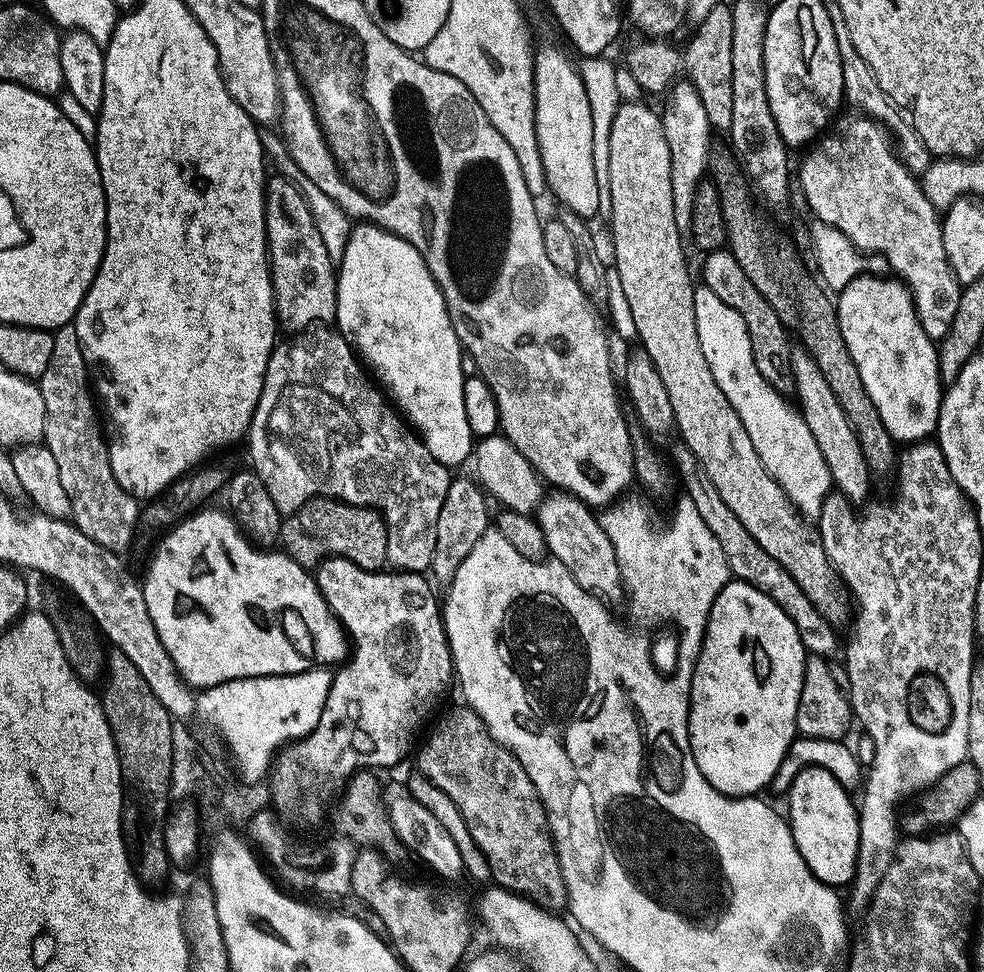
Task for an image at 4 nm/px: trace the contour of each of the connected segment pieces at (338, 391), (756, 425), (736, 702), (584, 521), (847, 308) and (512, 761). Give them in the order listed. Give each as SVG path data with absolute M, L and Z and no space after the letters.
M339 334L324 336L309 344L277 343L270 358L262 398L246 437L248 452L252 455L250 468L266 482L274 506L278 506L284 518L320 496L376 509L388 527L388 564L398 572L424 574L434 562L438 517L442 515L442 506L446 506L446 494L454 476L438 458L434 458L434 454L430 454L424 441L405 423L401 413L389 403L370 376L368 381L367 375L369 373L352 345Z
M707 293L705 297L706 302L697 305L699 342L720 388L746 428L764 468L807 521L819 521L825 498L831 495L834 485L814 434L810 433L803 415L793 405L792 409L785 397L758 374L753 344L742 316L716 295Z
M733 582L725 586L722 594L718 594L718 598L714 602L712 613L710 614L708 630L704 633L702 654L698 658L696 673L692 679L692 709L690 710L690 718L688 719L688 729L690 730L690 742L692 743L694 762L698 762L698 770L702 770L706 782L710 782L710 786L714 786L714 790L718 790L723 796L733 798L755 797L757 794L763 793L760 791L763 788L767 789L771 785L773 778L778 774L778 766L782 766L782 762L786 758L790 746L798 738L796 731L798 706L802 702L804 671L808 665L809 655L810 653L804 649L804 643L800 637L798 626L794 626L794 622L790 622L790 618L786 618L786 610L782 610L782 606L778 606L766 594L762 594L762 590L758 590L749 584Z
M559 490L549 491L544 499L540 501L538 509L538 523L548 544L551 559L564 567L582 590L586 590L598 600L615 606L620 599L625 599L626 596L622 560L618 555L617 545L605 534L601 521L597 517L595 520L592 516L595 516L593 509L589 508L588 505L571 496L568 492Z
M864 274L838 296L842 338L850 346L850 358L862 374L862 386L870 394L870 400L878 410L886 430L900 446L928 442L937 435L940 427L940 411L944 409L946 384L940 375L940 354L937 345L926 334L916 314L916 301L903 283L887 284Z
M461 706L456 708L432 733L428 736L428 741L424 745L421 743L420 748L420 768L419 775L426 777L430 782L434 782L434 786L438 786L438 790L442 790L442 794L446 794L450 798L450 802L458 808L462 814L462 818L466 818L466 826L470 830L470 838L474 838L474 842L478 846L478 850L486 858L492 871L492 880L495 887L505 888L507 892L512 892L516 896L523 896L525 900L531 900L537 904L539 908L553 914L560 914L568 907L568 887L566 886L566 876L562 874L562 862L558 858L558 850L556 843L552 837L552 828L548 824L548 815L544 809L544 804L540 800L538 790L534 786L534 782L530 782L530 774L526 774L526 770L522 766L522 762L518 762L516 755L508 748L503 748L500 743L488 733L488 727L482 722L482 718L473 708Z

